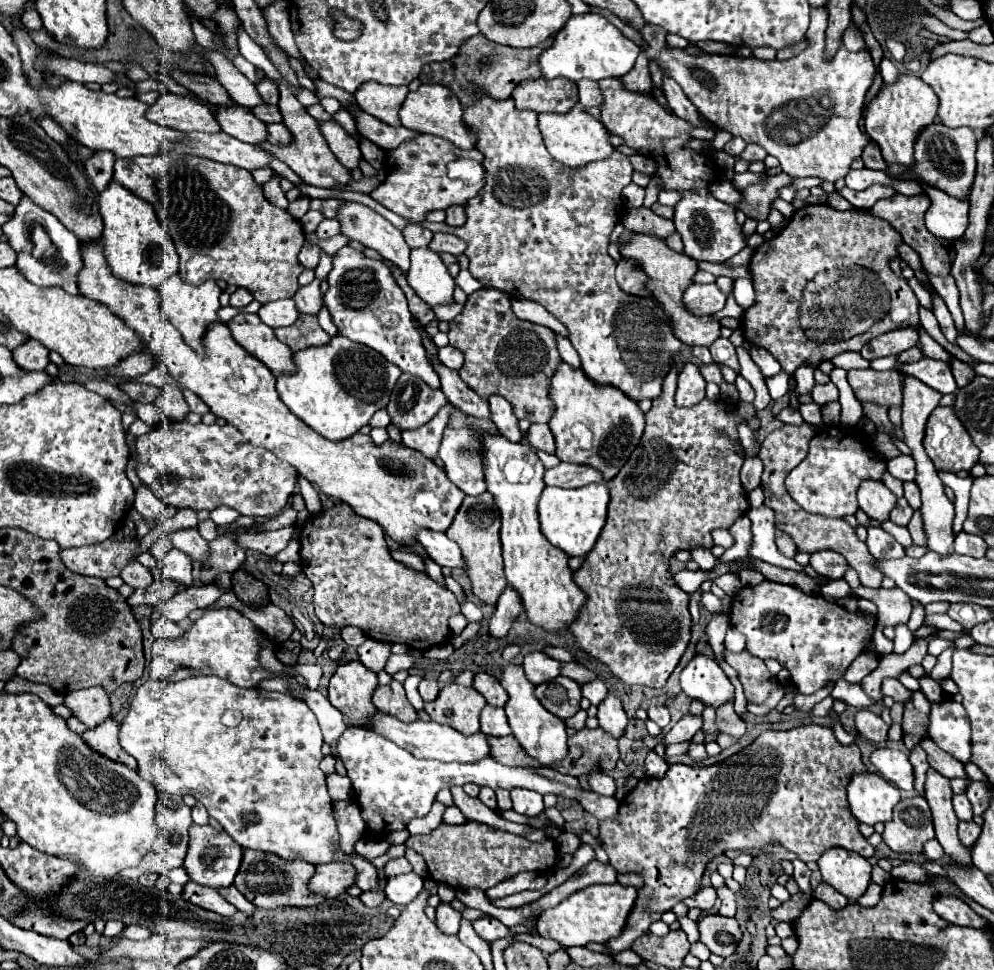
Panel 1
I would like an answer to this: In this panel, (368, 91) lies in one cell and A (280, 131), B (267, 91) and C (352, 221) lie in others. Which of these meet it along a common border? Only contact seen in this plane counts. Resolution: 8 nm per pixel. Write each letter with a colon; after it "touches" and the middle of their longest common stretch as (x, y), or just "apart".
A: apart
B: apart
C: apart

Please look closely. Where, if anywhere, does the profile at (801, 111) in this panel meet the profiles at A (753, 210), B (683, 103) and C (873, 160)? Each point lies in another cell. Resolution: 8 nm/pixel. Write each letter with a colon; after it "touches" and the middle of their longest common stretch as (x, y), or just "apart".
A: touches (787, 173)
B: touches (683, 92)
C: touches (864, 148)

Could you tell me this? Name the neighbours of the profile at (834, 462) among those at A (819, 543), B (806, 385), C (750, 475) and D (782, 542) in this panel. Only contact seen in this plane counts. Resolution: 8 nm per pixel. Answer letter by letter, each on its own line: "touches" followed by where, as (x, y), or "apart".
A: touches (795, 500)
B: apart
C: apart
D: apart

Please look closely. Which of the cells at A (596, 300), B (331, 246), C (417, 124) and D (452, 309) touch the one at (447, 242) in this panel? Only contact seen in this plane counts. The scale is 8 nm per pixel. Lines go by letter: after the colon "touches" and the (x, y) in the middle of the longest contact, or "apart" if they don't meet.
A: touches (455, 235)
B: apart
C: apart
D: apart

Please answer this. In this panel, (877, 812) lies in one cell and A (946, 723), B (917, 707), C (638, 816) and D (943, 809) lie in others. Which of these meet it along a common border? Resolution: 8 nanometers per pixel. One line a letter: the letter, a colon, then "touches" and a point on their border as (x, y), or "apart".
A: apart
B: apart
C: touches (848, 799)
D: apart

